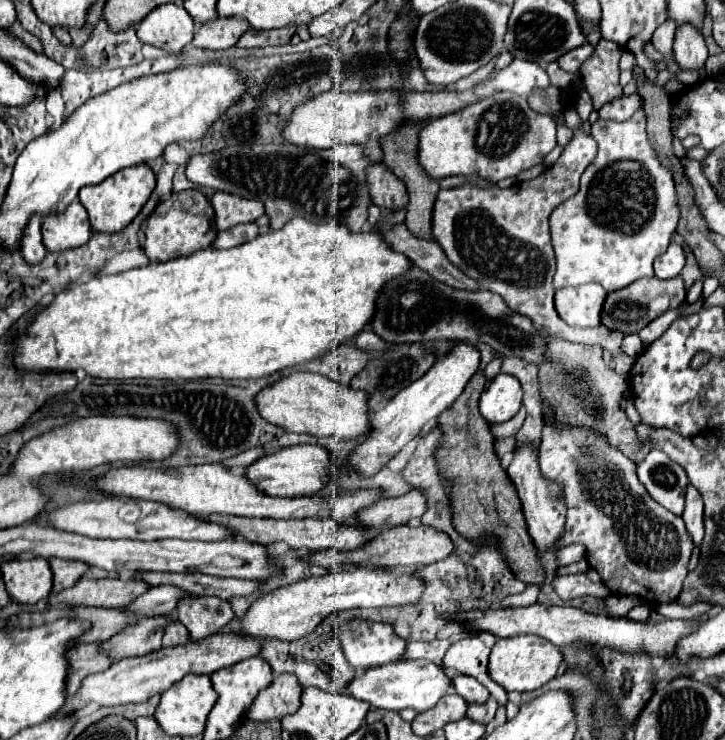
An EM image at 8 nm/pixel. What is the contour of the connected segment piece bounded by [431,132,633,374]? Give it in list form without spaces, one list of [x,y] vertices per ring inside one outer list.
[[[575,132],[573,140],[561,152],[559,160],[533,180],[517,182],[509,188],[475,188],[465,184],[451,190],[439,190],[433,206],[431,230],[433,238],[441,244],[447,258],[463,274],[477,280],[481,288],[501,294],[509,308],[529,316],[535,324],[541,324],[541,328],[545,328],[545,332],[549,332],[549,336],[553,338],[563,338],[567,342],[577,344],[603,346],[615,360],[615,372],[627,374],[633,366],[633,358],[621,350],[623,334],[619,330],[613,332],[603,326],[589,330],[569,328],[559,318],[553,306],[555,252],[547,218],[557,204],[577,192],[579,178],[595,156],[595,140],[591,136]]]

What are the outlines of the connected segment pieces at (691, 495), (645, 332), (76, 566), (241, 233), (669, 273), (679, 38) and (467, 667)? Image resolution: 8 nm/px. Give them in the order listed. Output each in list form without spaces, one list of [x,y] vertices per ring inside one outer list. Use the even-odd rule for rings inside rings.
[[[689,486],[685,492],[683,520],[689,528],[689,534],[693,536],[695,544],[701,544],[701,540],[703,540],[703,498],[697,492],[697,488]]]
[[[667,310],[665,314],[661,314],[659,318],[655,318],[653,322],[649,322],[641,332],[639,332],[639,338],[645,342],[645,344],[651,344],[653,340],[657,340],[667,328],[669,324],[679,316],[679,310]]]
[[[49,558],[49,566],[53,572],[53,594],[59,594],[65,588],[71,588],[87,570],[87,564],[81,560],[65,560],[65,558]]]
[[[255,222],[233,226],[229,230],[219,232],[213,246],[215,248],[233,248],[233,246],[239,246],[243,242],[249,242],[249,240],[257,238],[257,234],[259,234],[259,226]]]
[[[671,242],[667,252],[661,254],[655,260],[655,276],[661,278],[661,280],[675,278],[675,276],[679,276],[683,266],[685,266],[685,252],[683,252],[683,248],[679,244]]]
[[[689,26],[677,28],[673,52],[681,70],[701,70],[705,68],[705,60],[709,56],[701,32]]]
[[[467,636],[449,646],[443,656],[443,666],[477,678],[481,684],[485,684],[485,688],[489,688],[491,696],[499,704],[507,704],[507,692],[499,684],[495,684],[487,672],[489,652],[491,650],[479,636]]]

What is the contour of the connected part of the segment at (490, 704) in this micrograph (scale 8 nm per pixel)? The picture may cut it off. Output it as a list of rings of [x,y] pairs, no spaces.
[[[489,698],[489,700],[487,700],[485,704],[481,704],[481,706],[471,704],[469,710],[467,710],[467,718],[475,720],[475,722],[479,722],[479,724],[489,724],[489,722],[493,720],[493,716],[495,716],[495,710],[497,710],[497,702],[495,702],[493,698]]]

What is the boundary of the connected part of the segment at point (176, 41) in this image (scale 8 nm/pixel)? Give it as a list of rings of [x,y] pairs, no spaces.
[[[163,4],[137,24],[137,38],[169,54],[177,54],[193,38],[195,24],[179,4]]]

